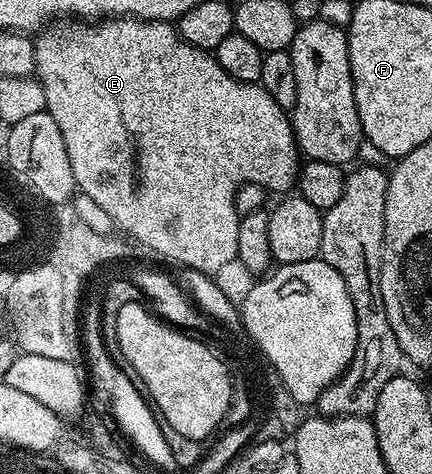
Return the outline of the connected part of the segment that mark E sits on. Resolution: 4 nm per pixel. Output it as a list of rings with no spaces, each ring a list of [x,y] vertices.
[[[115,17],[98,21],[55,21],[34,39],[36,78],[42,84],[46,98],[46,110],[56,117],[60,133],[64,137],[64,149],[68,149],[68,161],[72,161],[72,173],[77,190],[92,197],[108,217],[112,217],[115,228],[121,229],[131,240],[143,243],[150,251],[163,255],[166,259],[182,267],[191,267],[197,271],[218,273],[221,267],[232,264],[238,258],[236,233],[239,214],[234,198],[246,183],[255,183],[265,187],[267,192],[289,192],[295,186],[300,170],[300,152],[294,142],[294,125],[291,116],[268,97],[268,93],[258,83],[245,83],[220,69],[209,51],[188,45],[178,35],[173,22],[160,19],[131,19]]]

